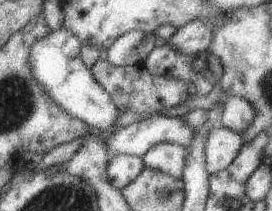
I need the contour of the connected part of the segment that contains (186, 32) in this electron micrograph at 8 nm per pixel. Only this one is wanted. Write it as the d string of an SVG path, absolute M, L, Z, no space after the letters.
M196 18L178 28L176 34L167 41L167 44L170 44L174 50L182 52L182 54L198 55L208 51L210 44L212 44L212 38L214 38L212 26L206 20Z

